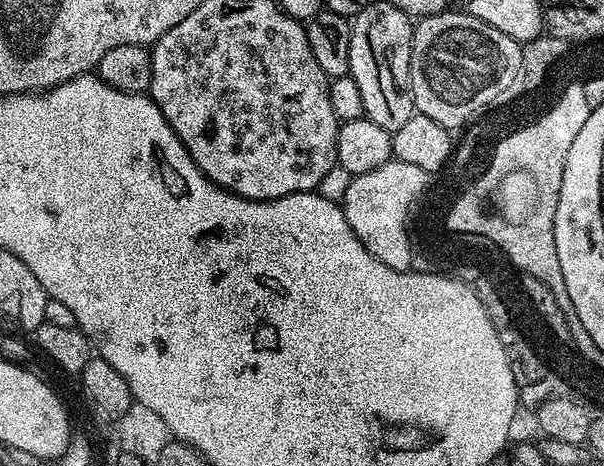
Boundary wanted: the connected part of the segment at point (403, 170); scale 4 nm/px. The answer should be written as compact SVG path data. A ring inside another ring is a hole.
M395 160L374 168L374 172L355 175L343 200L344 215L358 240L375 258L395 270L408 270L408 243L405 242L404 214L413 195L420 190L420 170L414 164Z

